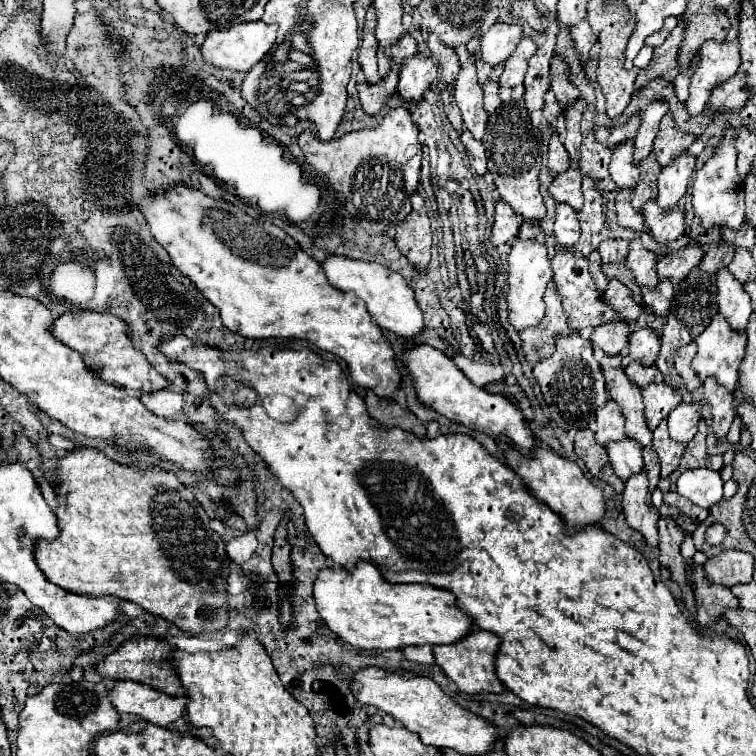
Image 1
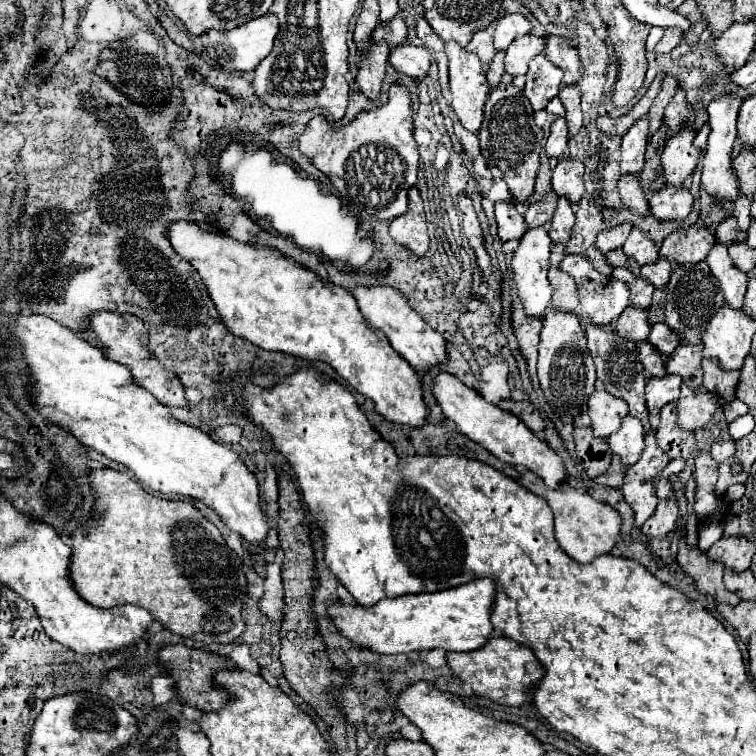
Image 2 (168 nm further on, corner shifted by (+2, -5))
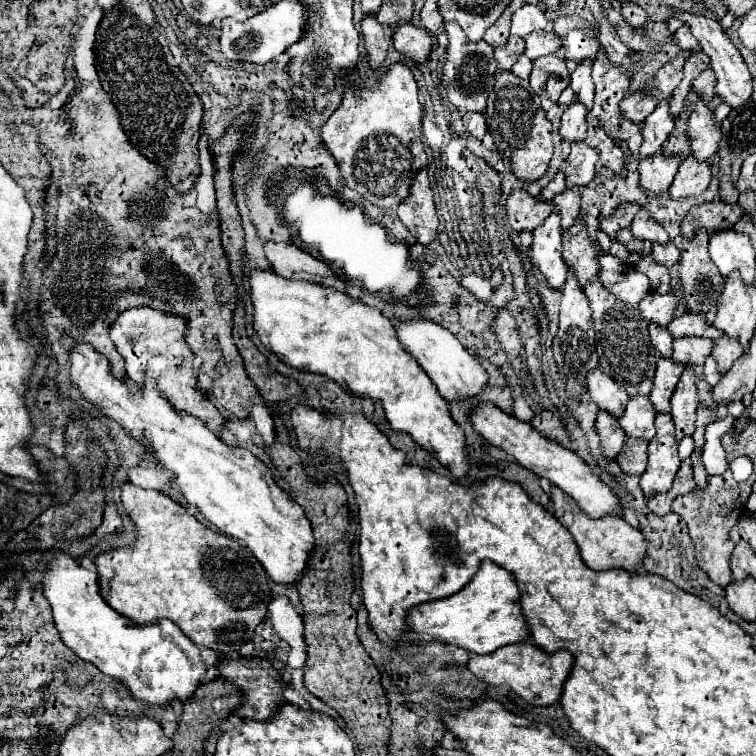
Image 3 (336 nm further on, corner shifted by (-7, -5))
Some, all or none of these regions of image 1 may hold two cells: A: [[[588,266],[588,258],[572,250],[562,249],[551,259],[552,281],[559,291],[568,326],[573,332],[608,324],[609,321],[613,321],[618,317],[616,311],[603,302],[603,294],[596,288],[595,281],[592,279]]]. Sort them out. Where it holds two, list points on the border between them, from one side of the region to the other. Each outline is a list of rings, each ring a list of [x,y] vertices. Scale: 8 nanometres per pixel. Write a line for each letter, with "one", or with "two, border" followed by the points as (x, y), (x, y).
A: one

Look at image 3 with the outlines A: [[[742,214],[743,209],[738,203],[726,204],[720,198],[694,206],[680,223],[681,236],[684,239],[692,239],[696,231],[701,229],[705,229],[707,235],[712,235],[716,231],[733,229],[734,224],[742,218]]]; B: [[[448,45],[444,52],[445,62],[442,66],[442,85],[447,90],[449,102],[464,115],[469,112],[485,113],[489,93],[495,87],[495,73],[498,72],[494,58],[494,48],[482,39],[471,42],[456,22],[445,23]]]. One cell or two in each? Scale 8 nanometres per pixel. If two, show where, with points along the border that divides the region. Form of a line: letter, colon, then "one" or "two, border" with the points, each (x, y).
A: one
B: one

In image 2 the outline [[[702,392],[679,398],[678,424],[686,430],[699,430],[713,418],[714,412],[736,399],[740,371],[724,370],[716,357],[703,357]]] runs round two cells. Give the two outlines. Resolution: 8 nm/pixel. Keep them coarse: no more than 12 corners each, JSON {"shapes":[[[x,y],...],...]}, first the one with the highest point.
{"shapes":[[[703,357],[701,386],[735,400],[740,371],[722,369],[716,357]],[[706,391],[679,398],[678,424],[699,430],[724,407]]]}

